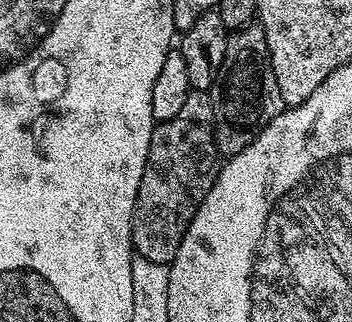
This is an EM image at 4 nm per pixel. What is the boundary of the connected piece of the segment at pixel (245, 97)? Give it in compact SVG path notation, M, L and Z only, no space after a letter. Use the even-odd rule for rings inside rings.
M258 23L229 32L226 56L210 90L214 123L212 136L216 139L216 152L225 158L241 153L260 132L271 126L274 118L286 106L274 79L272 63L268 60L268 44L264 28Z

